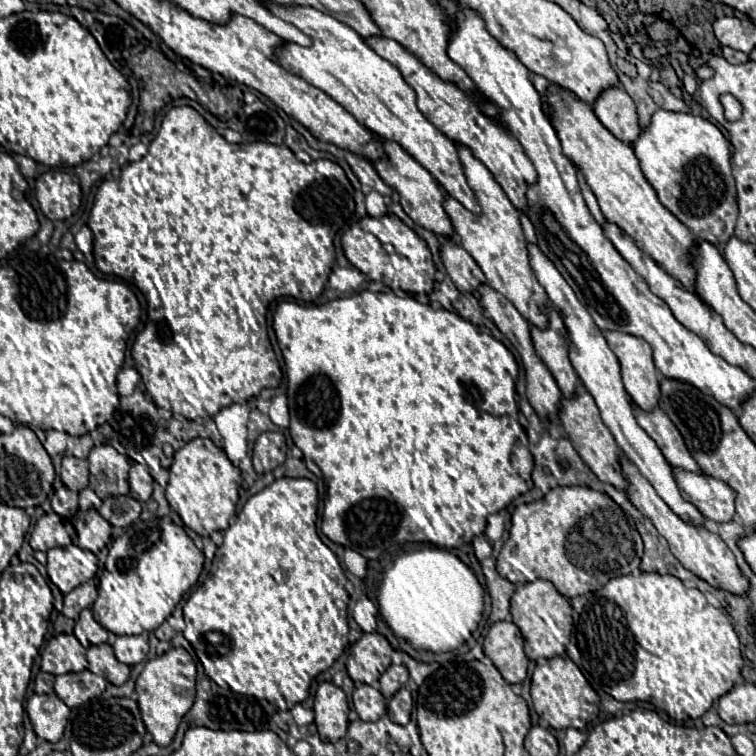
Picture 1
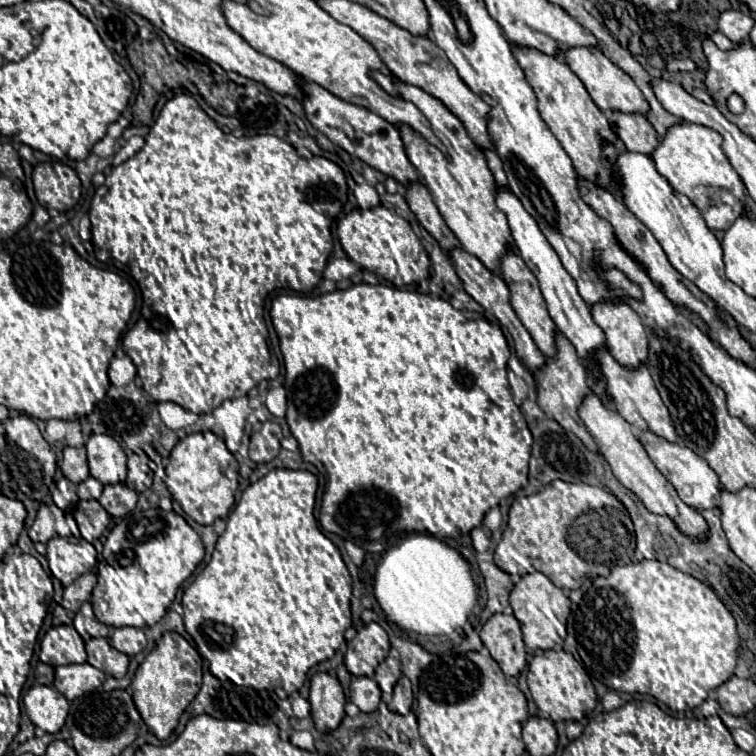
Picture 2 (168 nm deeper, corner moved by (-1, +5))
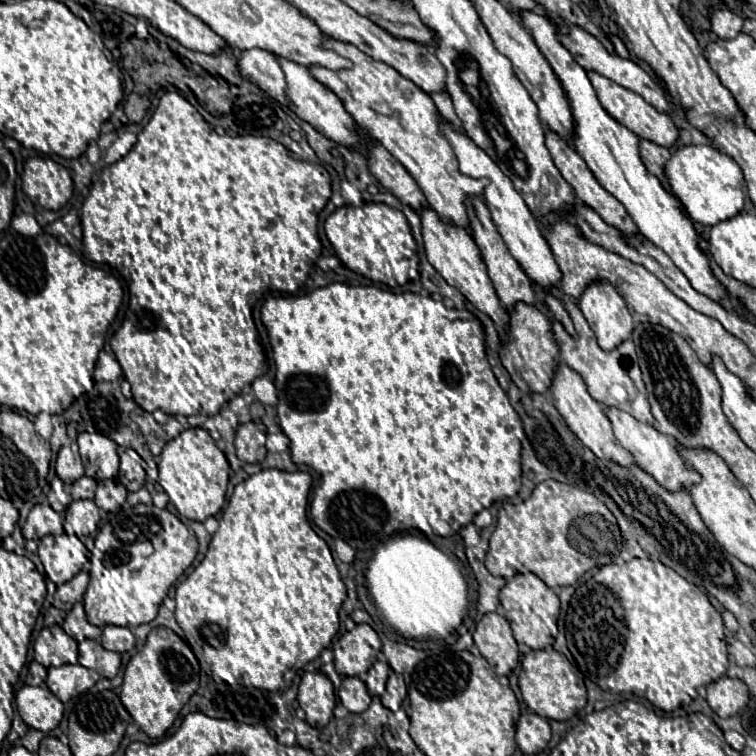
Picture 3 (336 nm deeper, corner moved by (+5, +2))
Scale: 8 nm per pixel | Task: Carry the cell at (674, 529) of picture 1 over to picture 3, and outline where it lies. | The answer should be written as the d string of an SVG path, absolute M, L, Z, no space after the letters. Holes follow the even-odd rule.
M561 363L557 367L557 373L555 373L555 379L553 379L553 385L549 389L551 397L553 397L553 405L557 407L557 411L561 413L561 417L565 419L567 427L583 441L585 447L589 447L599 459L605 459L605 461L611 461L611 463L617 463L619 467L625 467L625 469L631 469L633 465L637 465L635 457L623 449L619 445L619 441L615 439L613 435L613 427L611 427L611 421L609 417L605 415L603 411L603 405L597 403L589 393L587 393L587 387L581 379L579 373L575 373L573 369L569 369L565 363Z

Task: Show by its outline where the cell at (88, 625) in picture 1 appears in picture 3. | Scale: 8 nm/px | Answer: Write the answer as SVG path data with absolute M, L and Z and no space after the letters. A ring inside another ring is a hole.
M77 602L67 614L62 625L64 631L71 635L77 642L85 639L101 639L101 627L91 625L85 619L85 611L83 611L83 603Z

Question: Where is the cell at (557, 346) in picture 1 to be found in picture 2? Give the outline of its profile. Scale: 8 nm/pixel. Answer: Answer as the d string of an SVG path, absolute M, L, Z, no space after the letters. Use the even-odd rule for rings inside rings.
M509 246L507 252L501 258L501 276L507 282L509 290L511 290L511 306L517 314L517 318L523 322L523 326L527 328L527 332L531 334L531 338L535 340L537 348L545 354L545 356L553 356L555 354L555 324L545 308L545 300L541 296L541 290L537 288L537 278L533 276L533 272L529 272L529 268L525 268L525 264L521 264L521 256L517 256L515 248Z

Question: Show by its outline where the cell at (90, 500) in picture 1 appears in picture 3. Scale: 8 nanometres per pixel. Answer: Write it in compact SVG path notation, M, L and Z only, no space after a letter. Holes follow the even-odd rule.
M81 477L73 483L73 499L93 499L95 497L97 481L91 477Z

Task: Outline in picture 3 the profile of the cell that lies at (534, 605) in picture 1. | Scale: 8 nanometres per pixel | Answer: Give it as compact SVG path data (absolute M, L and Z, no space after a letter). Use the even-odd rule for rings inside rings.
M533 573L515 575L501 589L501 605L505 618L511 623L517 643L525 643L531 649L545 649L553 645L558 635L557 619L560 613L558 596Z

